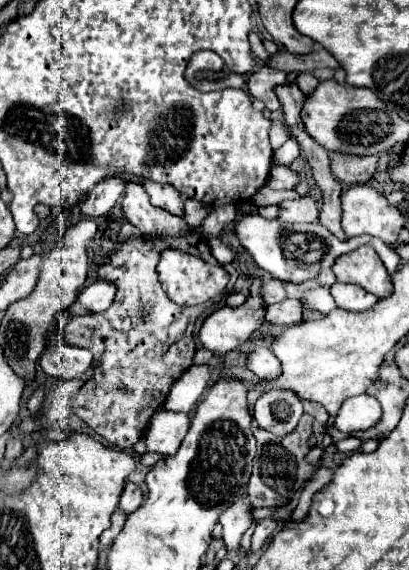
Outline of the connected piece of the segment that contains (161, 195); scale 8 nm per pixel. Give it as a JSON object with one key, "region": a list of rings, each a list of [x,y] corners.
{"region":[[[145,179],[143,187],[145,187],[145,191],[151,197],[151,203],[155,207],[161,207],[173,215],[183,215],[183,201],[181,201],[177,189],[173,189],[173,185]]]}

